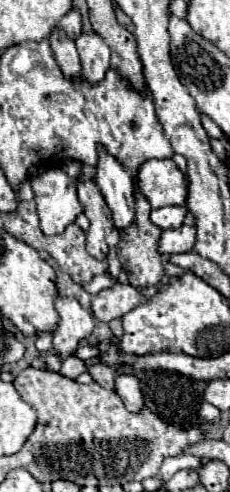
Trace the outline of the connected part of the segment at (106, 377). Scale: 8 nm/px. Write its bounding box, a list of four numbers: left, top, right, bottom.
[89,363,115,389]

